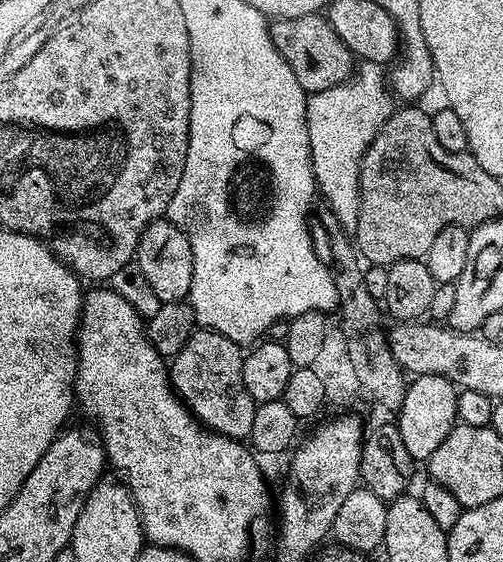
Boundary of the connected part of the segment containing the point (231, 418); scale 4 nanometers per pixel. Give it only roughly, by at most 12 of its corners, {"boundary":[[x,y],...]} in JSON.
{"boundary":[[198,328],[168,366],[207,430],[249,439],[244,350]]}

